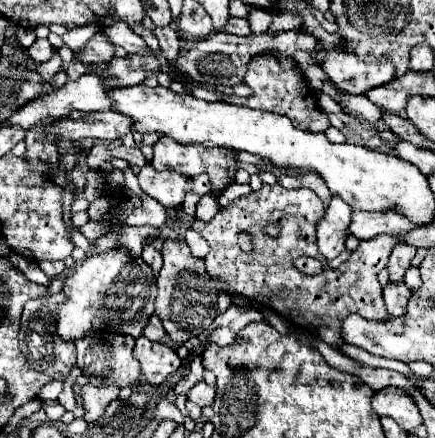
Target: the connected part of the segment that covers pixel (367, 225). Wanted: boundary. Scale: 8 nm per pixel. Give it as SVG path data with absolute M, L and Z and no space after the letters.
M354 211L348 233L358 239L372 239L376 235L400 237L404 235L404 231L412 229L416 229L416 223L404 219L404 215L398 215L398 211L376 211L376 213Z

